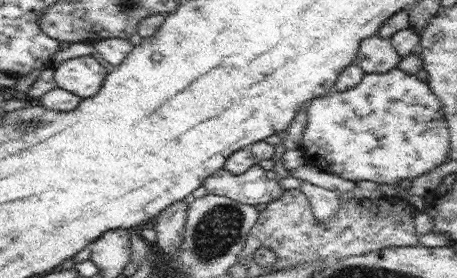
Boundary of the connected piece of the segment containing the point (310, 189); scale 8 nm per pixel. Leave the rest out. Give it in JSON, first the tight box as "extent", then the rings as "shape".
{"extent":[299,180,345,222],"shape":[[[300,180],[299,182],[300,190],[309,200],[316,220],[326,222],[329,219],[334,219],[336,209],[345,198],[339,196],[335,190],[319,187],[309,181]]]}

